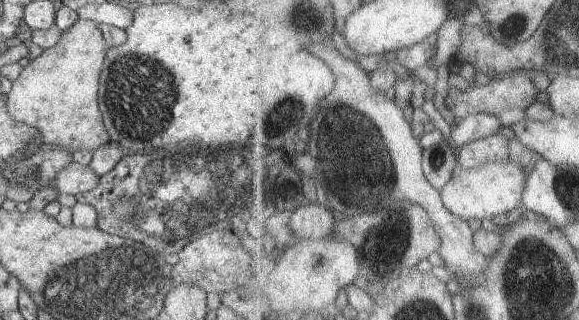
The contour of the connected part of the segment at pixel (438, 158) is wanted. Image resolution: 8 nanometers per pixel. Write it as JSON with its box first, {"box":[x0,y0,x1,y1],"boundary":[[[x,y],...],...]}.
{"box":[424,140,460,190],"boundary":[[[442,140],[438,144],[426,149],[424,168],[431,183],[440,190],[447,187],[455,177],[455,171],[460,164],[455,149]]]}

